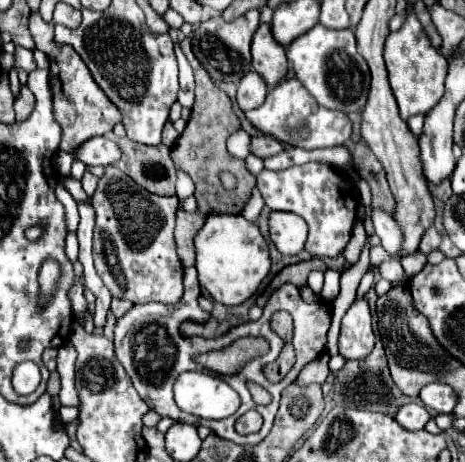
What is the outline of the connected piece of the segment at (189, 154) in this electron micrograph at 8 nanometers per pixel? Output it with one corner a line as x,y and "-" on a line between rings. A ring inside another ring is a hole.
184,38
180,42
180,48
184,52
184,56
188,58
192,70
194,70
194,78
196,78
196,102
190,114
190,120
182,132
182,136
176,140
176,144
170,148
170,154
176,162
176,166
180,170
184,170
192,182
196,184
196,200
198,200
198,212
190,214
190,212
178,212
176,214
175,225
175,243
177,254
182,260
184,267
191,267
195,264
195,248
194,236
196,232
204,226
206,216
210,214
240,214
246,206
246,202
250,200
250,192
256,186
256,178
246,170
244,160
234,158
228,150
226,150
226,140
228,136
240,128
240,120
234,114
234,106
230,96
220,90
212,78
206,74
206,70
202,68
202,64
196,60
196,56
192,54
190,48
190,38
-
220,172
232,172
236,176
236,188
234,190
226,190
220,184

